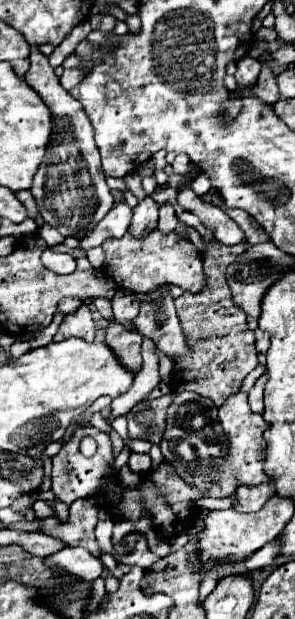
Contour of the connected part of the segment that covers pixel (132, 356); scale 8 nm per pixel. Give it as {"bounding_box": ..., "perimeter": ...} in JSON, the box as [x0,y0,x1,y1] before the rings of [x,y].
{"bounding_box":[105,320,141,372],"perimeter":[[[109,320],[107,326],[107,334],[105,334],[105,344],[115,348],[119,360],[123,360],[123,364],[127,364],[129,368],[135,368],[135,372],[141,368],[141,336],[123,328],[119,322]]]}

